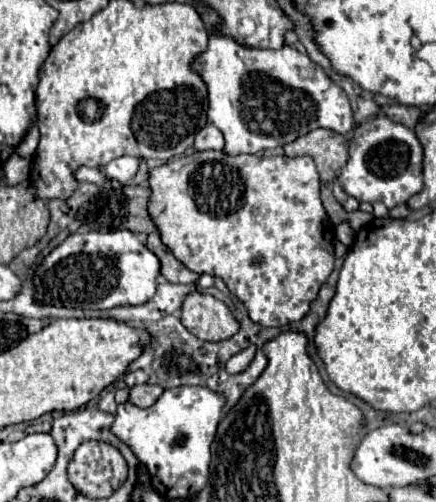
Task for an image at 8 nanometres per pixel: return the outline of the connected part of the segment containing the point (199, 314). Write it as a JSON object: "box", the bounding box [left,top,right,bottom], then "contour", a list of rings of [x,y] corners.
{"box":[181,291,239,341],"contour":[[[191,291],[181,305],[181,323],[189,333],[203,341],[223,341],[239,331],[239,323],[229,307],[199,291]]]}

